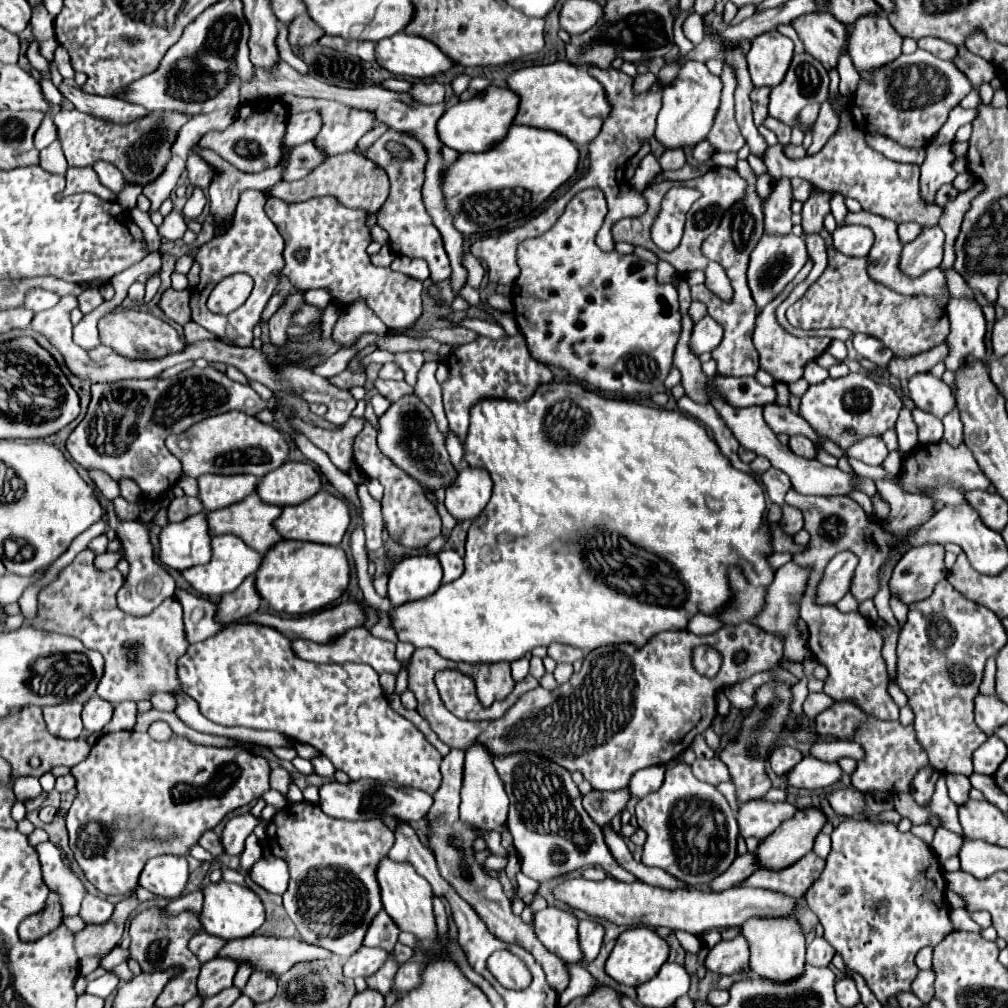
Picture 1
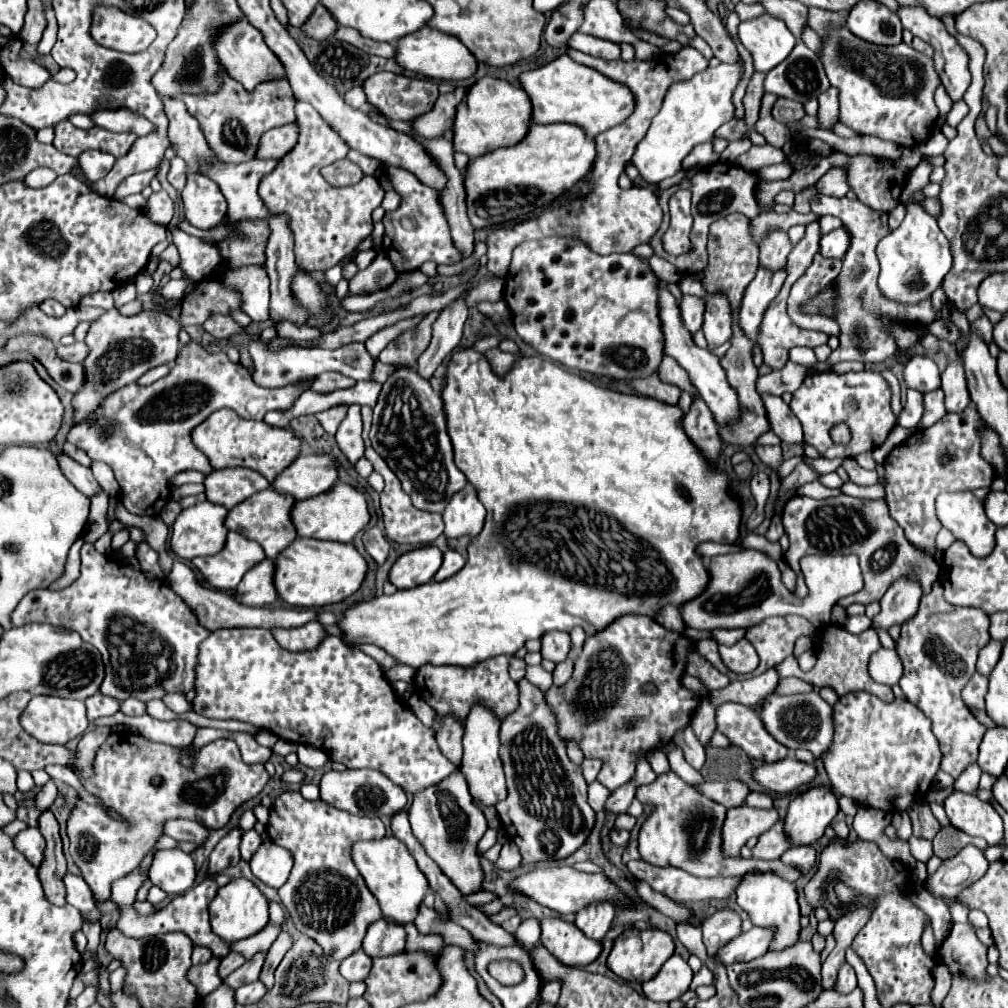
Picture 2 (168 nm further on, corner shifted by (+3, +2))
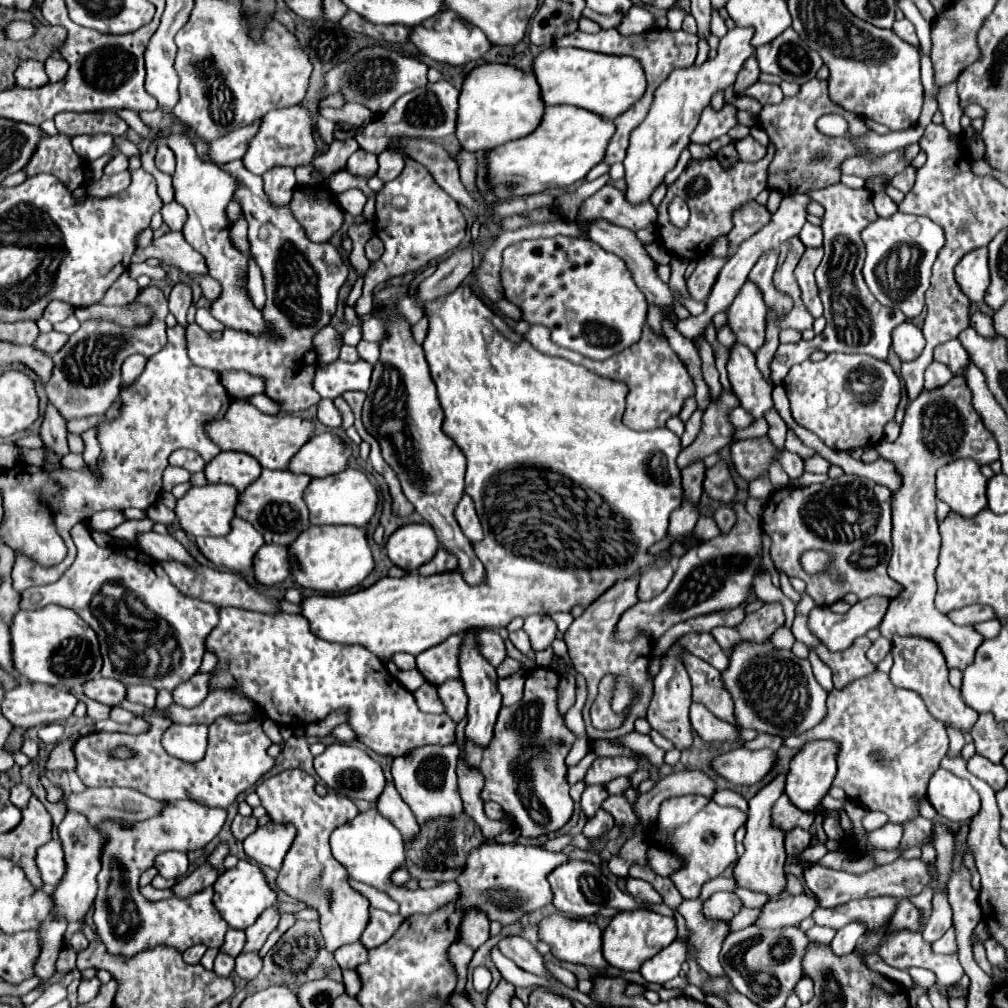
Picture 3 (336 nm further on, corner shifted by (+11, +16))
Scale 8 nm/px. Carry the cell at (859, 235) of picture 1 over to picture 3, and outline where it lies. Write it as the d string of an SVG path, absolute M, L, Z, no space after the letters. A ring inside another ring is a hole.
M805 222L803 230L799 232L799 240L811 248L811 246L821 246L823 244L823 236L821 236L821 226L813 226L809 222Z

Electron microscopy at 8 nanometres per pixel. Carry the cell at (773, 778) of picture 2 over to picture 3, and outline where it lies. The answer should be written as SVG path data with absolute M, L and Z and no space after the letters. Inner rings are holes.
M735 748L717 756L711 762L711 768L735 786L751 786L757 784L775 764L777 756L773 750L755 750L749 752L745 748Z

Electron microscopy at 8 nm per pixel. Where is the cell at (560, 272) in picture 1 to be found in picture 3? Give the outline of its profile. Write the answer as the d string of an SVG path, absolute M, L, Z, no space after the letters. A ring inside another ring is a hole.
M555 236L511 244L503 250L501 278L505 298L523 310L523 320L551 328L553 342L563 348L585 354L591 360L607 360L641 338L641 330L647 318L647 300L643 292L635 286L627 264L619 256L597 248L597 244L591 240ZM569 312L573 312L573 320L567 318Z

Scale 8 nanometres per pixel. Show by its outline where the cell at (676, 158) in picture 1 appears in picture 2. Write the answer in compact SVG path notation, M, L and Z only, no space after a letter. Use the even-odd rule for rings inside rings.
M705 142L705 144L697 144L689 154L687 158L682 162L682 168L687 170L695 164L701 164L701 166L709 166L717 160L717 156L713 154L713 144L711 142Z

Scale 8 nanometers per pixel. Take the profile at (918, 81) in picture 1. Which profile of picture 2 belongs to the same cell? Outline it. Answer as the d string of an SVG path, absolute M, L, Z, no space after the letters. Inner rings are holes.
M839 28L823 42L821 62L831 86L839 90L841 122L845 126L857 134L891 140L901 148L917 146L927 140L939 116L935 90L941 78L933 66L933 58L903 42L897 46L873 46L853 38L847 28Z

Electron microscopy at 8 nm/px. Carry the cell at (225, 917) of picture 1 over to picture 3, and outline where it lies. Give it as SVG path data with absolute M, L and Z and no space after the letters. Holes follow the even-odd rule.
M239 860L239 866L235 868L229 868L225 870L217 882L215 882L215 898L213 902L217 904L217 910L219 914L223 916L223 920L231 926L231 928L249 928L263 910L267 910L269 906L273 906L277 902L277 894L275 890L269 888L265 876L263 876L263 870L253 864L253 862L247 862L247 860Z

